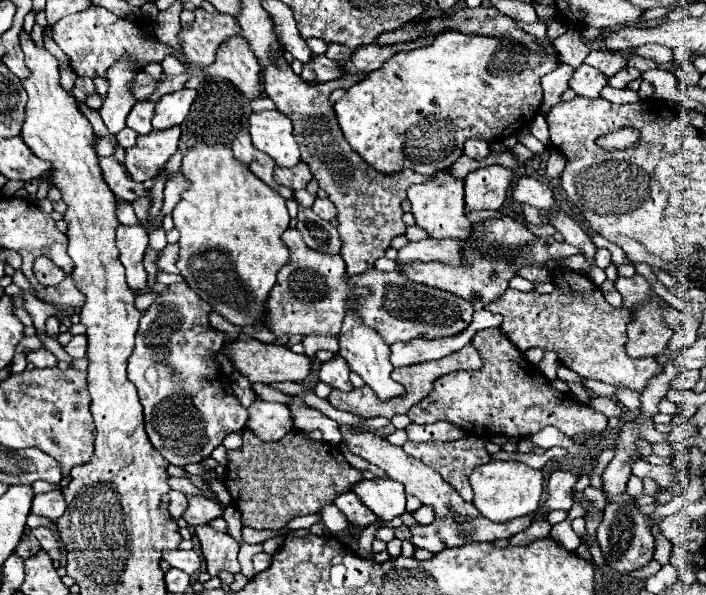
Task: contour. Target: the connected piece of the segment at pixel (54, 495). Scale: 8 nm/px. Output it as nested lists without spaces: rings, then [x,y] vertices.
[[[52,490],[46,494],[36,494],[32,500],[32,514],[50,518],[50,520],[58,520],[66,510],[66,502],[60,494],[60,490]]]

